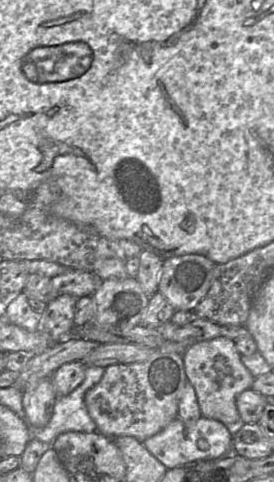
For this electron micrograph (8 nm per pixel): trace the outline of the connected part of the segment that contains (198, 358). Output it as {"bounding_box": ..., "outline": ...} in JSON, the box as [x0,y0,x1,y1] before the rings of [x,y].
{"bounding_box":[183,337,255,428],"outline":[[[217,337],[194,343],[184,352],[183,363],[187,380],[194,387],[201,416],[220,421],[228,428],[242,424],[236,398],[251,388],[255,378],[242,363],[235,342],[226,337]]]}

